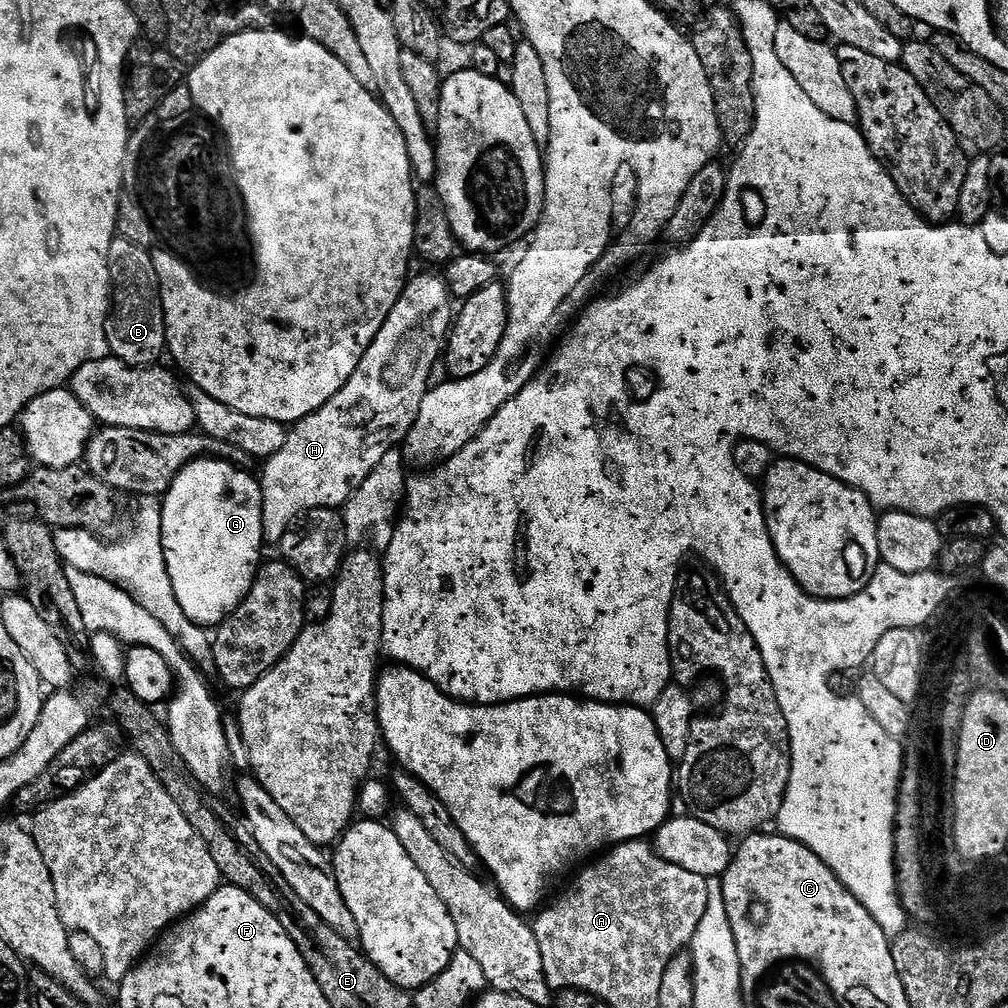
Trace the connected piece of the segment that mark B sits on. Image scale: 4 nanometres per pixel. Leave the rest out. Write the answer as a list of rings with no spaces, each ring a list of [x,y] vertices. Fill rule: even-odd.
[[[117,238],[110,246],[108,269],[112,279],[112,303],[106,322],[109,353],[130,368],[159,365],[168,339],[158,270],[154,270],[152,252],[142,246],[134,246],[134,242],[129,240]]]

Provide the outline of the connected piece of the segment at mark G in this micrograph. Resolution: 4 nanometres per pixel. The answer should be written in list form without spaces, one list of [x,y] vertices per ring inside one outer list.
[[[205,458],[196,460],[190,466],[182,469],[174,478],[174,482],[168,487],[167,492],[162,497],[162,546],[164,547],[164,557],[166,558],[166,570],[170,582],[174,586],[174,594],[178,598],[178,606],[182,606],[182,611],[190,622],[201,626],[219,626],[233,610],[239,606],[246,598],[250,586],[256,580],[257,571],[262,563],[260,551],[266,548],[264,531],[262,530],[262,490],[259,479],[247,468],[240,468],[237,464],[232,464],[228,460],[214,460]]]

